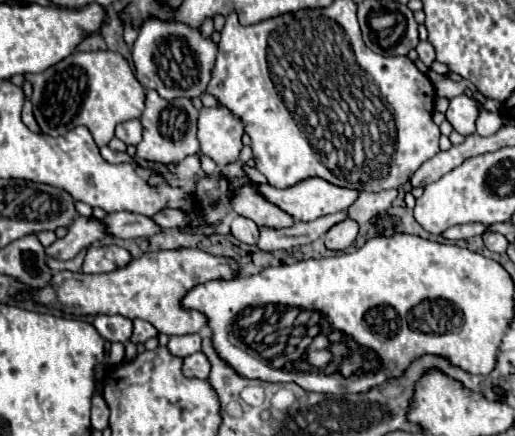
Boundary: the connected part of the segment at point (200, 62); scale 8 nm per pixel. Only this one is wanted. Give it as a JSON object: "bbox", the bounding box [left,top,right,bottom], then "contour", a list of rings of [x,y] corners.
{"bbox":[132,17,218,101],"contour":[[[148,17],[140,25],[138,39],[132,47],[136,79],[142,87],[154,89],[160,97],[168,101],[176,97],[200,97],[210,83],[216,53],[218,47],[210,37],[204,37],[200,29],[178,21],[176,17]]]}

